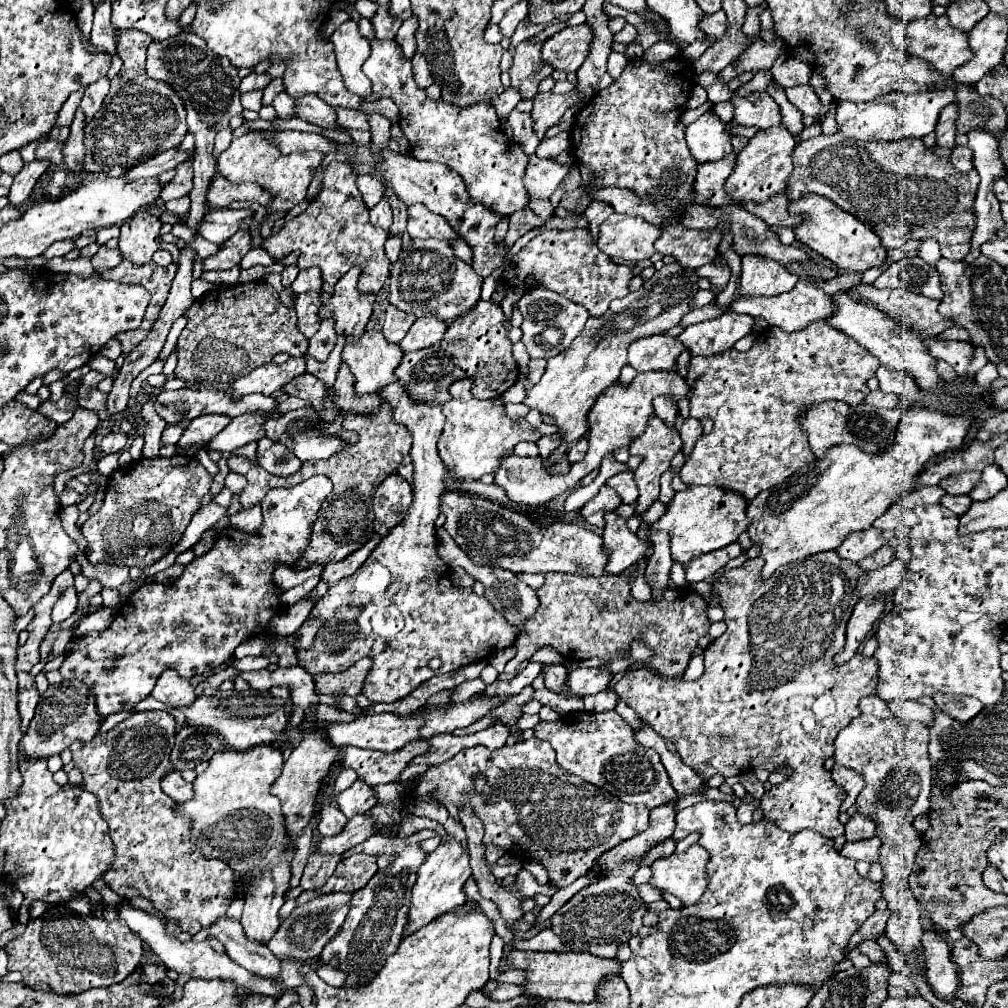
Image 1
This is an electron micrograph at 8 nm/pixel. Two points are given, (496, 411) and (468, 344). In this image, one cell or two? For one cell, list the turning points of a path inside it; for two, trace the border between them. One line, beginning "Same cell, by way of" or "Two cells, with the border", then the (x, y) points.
Two cells, with the border (442, 405), (451, 399), (450, 386), (464, 378), (474, 379), (471, 391), (476, 398), (480, 400), (501, 398)

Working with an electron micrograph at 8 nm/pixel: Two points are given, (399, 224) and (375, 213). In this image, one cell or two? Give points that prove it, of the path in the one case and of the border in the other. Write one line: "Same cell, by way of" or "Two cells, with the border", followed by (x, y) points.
Two cells, with the border (384, 197), (388, 201), (388, 204), (390, 204), (390, 206), (392, 207), (393, 212), (393, 222), (389, 233)

